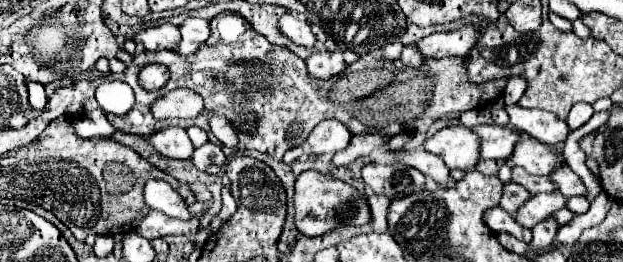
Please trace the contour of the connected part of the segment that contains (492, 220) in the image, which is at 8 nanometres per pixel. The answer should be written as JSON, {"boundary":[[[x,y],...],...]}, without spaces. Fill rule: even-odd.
{"boundary":[[[500,206],[486,210],[484,222],[486,222],[486,224],[488,224],[496,234],[498,234],[498,232],[508,232],[508,234],[514,236],[514,230],[518,228],[514,216],[508,214],[508,212],[504,212]]]}

